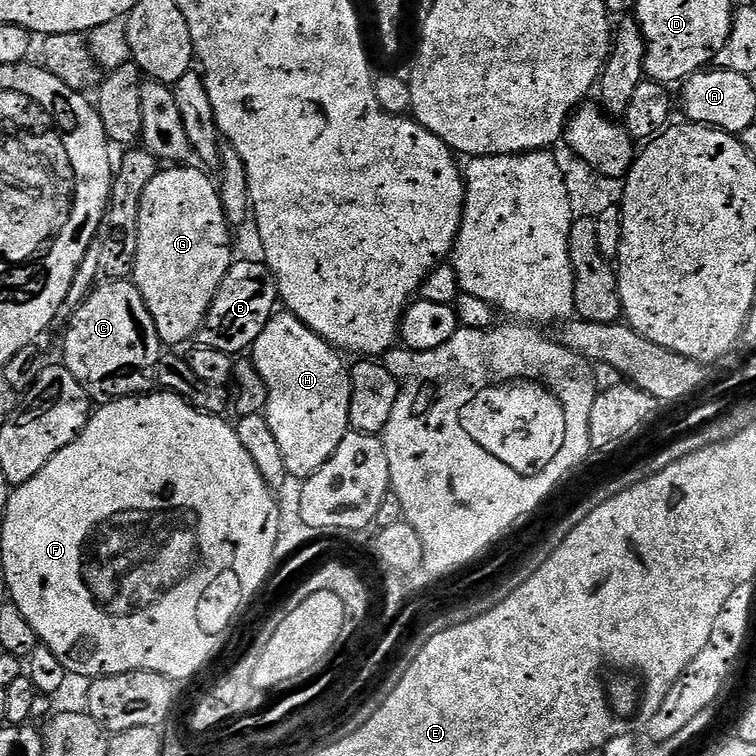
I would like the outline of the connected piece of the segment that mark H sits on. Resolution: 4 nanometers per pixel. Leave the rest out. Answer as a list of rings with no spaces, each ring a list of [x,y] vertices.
[[[287,310],[277,311],[270,318],[270,322],[266,326],[266,330],[262,330],[262,334],[258,334],[258,338],[252,344],[250,349],[250,359],[253,365],[260,374],[262,374],[262,380],[266,382],[266,390],[268,391],[268,407],[266,409],[266,415],[270,422],[270,428],[274,430],[274,436],[278,438],[278,446],[282,449],[282,456],[286,458],[286,470],[289,477],[307,478],[313,476],[314,473],[320,469],[326,463],[329,458],[334,454],[334,450],[338,450],[338,446],[342,442],[342,438],[348,435],[350,431],[350,402],[352,401],[352,378],[350,375],[349,365],[344,365],[345,357],[341,355],[337,349],[333,348],[328,341],[324,340],[314,330],[310,330],[310,326],[306,326],[300,321],[299,318],[292,315]]]

